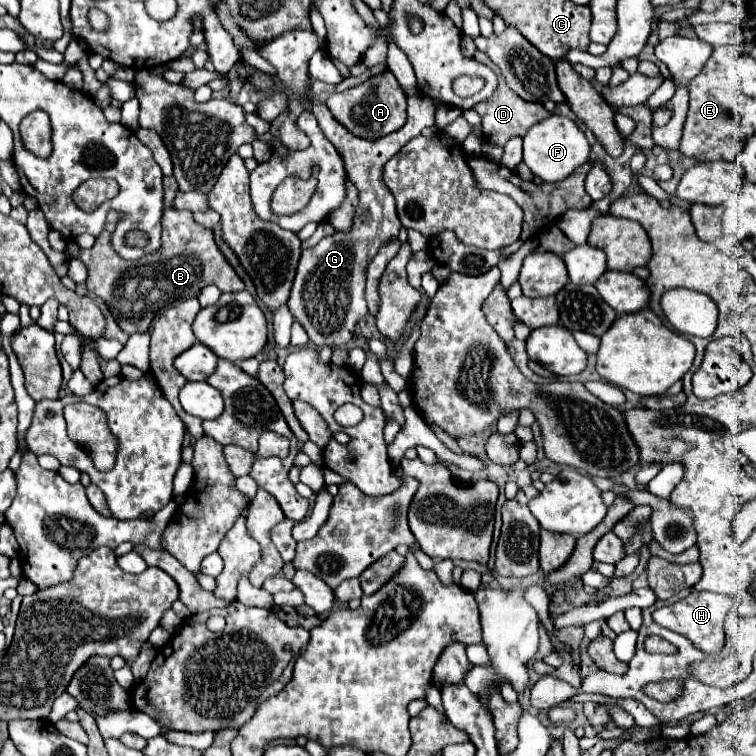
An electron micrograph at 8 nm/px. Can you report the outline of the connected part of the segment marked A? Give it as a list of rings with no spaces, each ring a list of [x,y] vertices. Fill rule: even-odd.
[[[389,69],[377,73],[375,77],[367,79],[357,87],[351,87],[343,93],[333,93],[327,99],[327,107],[341,125],[345,125],[353,135],[363,139],[379,139],[383,135],[389,135],[401,129],[407,117],[407,97]]]

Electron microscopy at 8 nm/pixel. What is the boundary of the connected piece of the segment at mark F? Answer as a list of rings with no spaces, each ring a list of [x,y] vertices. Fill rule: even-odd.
[[[551,115],[539,123],[535,123],[527,135],[523,137],[523,163],[531,169],[533,175],[541,177],[547,183],[561,181],[569,177],[579,165],[589,161],[589,143],[577,123],[567,117]]]

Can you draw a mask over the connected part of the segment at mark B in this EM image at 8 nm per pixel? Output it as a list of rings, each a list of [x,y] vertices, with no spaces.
[[[165,177],[165,211],[163,211],[163,245],[159,251],[145,255],[139,261],[123,261],[113,253],[109,243],[109,231],[105,231],[91,249],[81,249],[77,259],[87,267],[87,287],[89,293],[105,299],[115,321],[129,335],[143,333],[149,329],[153,317],[163,309],[197,297],[203,287],[217,285],[221,291],[243,291],[245,283],[229,265],[229,261],[219,251],[213,231],[195,223],[189,211],[173,209],[173,197],[177,193],[175,177]]]

